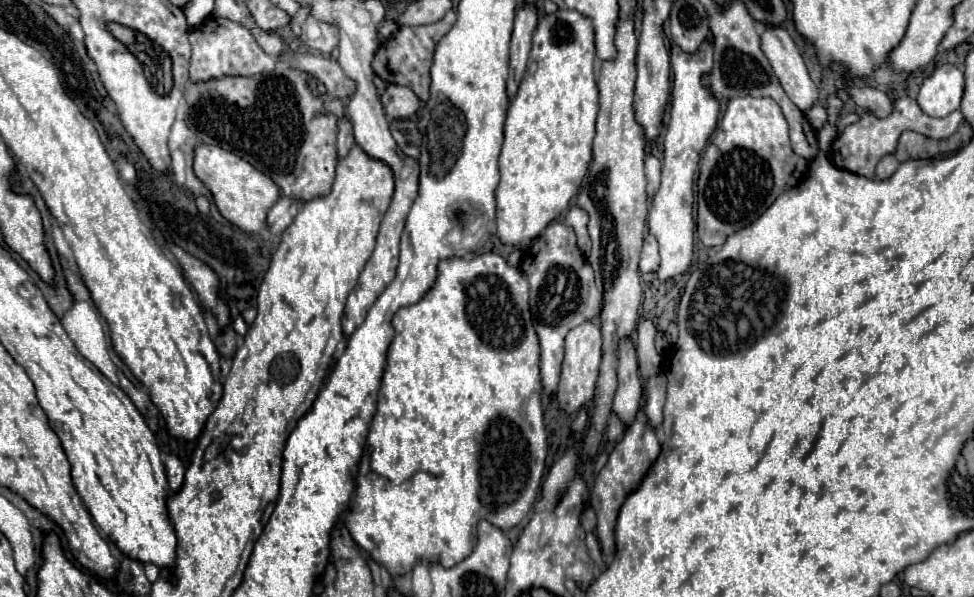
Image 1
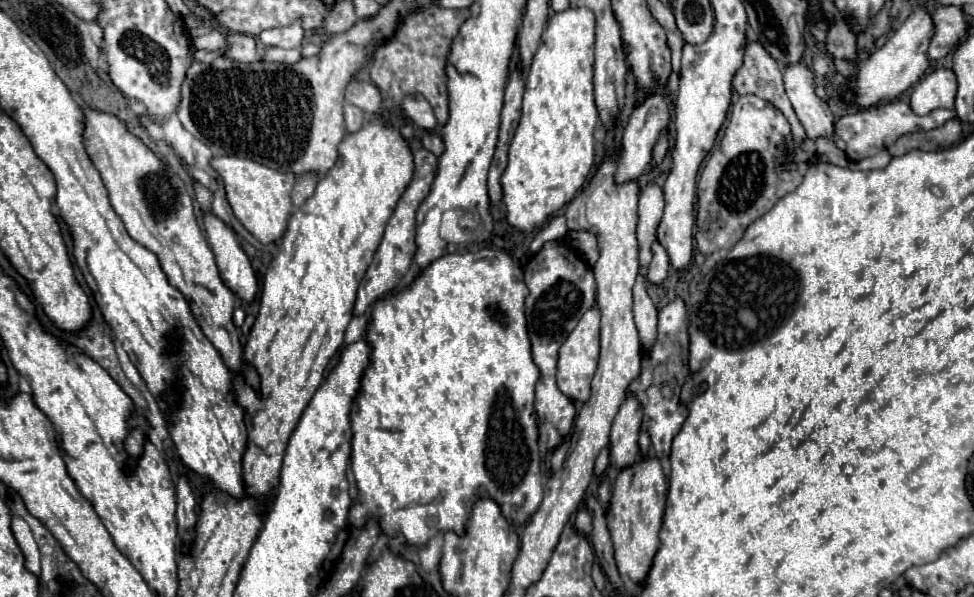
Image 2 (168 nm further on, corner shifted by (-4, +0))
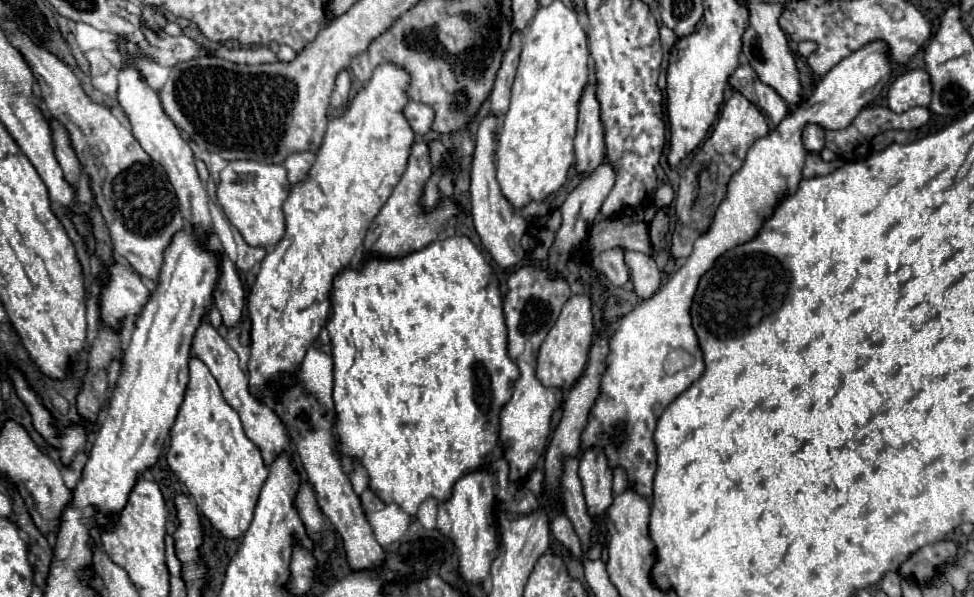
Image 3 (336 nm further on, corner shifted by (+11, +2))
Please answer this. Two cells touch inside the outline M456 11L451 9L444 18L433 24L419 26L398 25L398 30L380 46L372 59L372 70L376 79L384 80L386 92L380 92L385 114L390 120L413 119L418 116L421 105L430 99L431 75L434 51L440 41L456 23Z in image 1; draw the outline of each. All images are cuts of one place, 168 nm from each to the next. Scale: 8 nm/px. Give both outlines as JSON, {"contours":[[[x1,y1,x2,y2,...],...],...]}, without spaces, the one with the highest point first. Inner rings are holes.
{"contours":[[[451,9,444,15,444,18,438,22,433,22,433,24,413,27,398,25,398,30,390,38,380,43,374,59,372,59,371,66,376,79,382,78,384,85,406,86,412,89,422,104,427,102,430,99,430,69,436,45,452,29,456,19,456,11]],[[394,84,386,85,384,88,386,92,382,90,379,97,390,120,413,119,418,116,422,103,412,89]]]}

